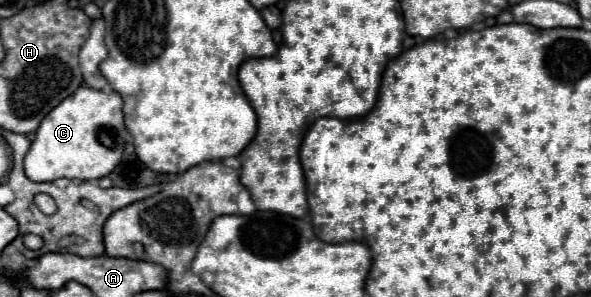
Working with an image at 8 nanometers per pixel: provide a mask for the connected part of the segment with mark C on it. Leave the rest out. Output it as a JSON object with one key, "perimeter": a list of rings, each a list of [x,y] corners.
{"perimeter":[[[79,86],[55,106],[37,128],[37,136],[25,156],[25,174],[33,182],[55,182],[59,178],[97,180],[115,170],[123,158],[123,98],[117,92],[103,92]]]}

